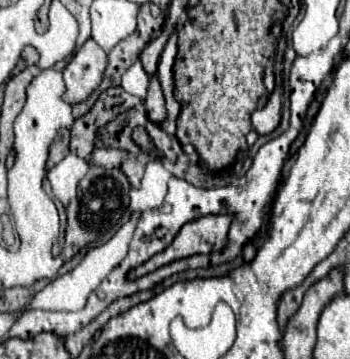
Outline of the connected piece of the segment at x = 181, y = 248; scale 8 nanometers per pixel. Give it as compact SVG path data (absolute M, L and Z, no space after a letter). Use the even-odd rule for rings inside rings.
M209 214L209 216L201 216L197 220L187 222L179 230L175 240L161 254L155 254L145 264L131 270L127 274L127 278L135 280L165 264L171 264L175 260L183 260L183 258L189 258L195 254L211 254L215 250L217 252L223 250L227 246L227 234L229 234L229 226L231 226L233 218L235 218L235 214Z

